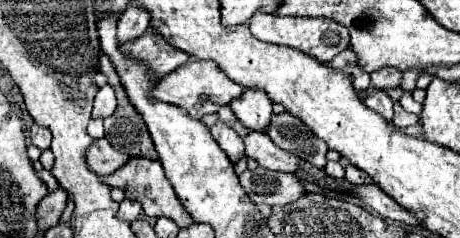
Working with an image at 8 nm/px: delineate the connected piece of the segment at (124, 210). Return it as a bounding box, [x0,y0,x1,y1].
[117,198,143,222]

